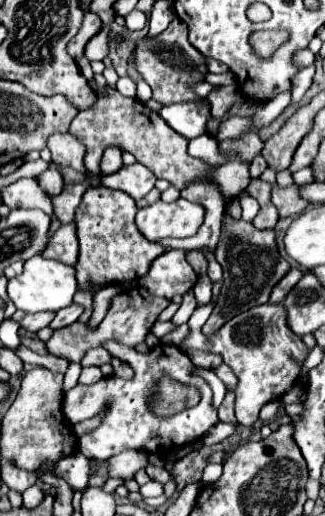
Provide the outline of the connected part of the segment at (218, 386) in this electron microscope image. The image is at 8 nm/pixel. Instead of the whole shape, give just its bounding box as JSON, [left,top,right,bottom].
[196,368,224,408]

